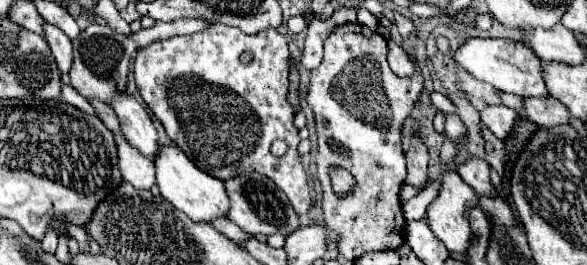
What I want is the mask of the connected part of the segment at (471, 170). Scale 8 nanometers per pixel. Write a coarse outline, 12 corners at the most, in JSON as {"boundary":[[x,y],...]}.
{"boundary":[[480,158],[458,166],[458,174],[482,196],[494,196],[490,166]]}

